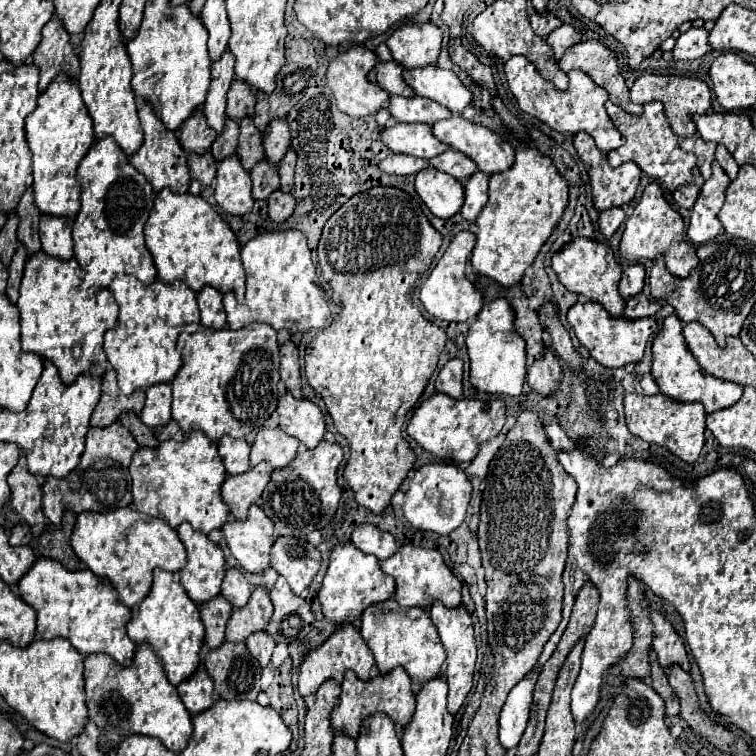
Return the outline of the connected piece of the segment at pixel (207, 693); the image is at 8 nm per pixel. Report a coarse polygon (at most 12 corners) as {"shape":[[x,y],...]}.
{"shape":[[206,668],[176,688],[190,714],[214,702]]}

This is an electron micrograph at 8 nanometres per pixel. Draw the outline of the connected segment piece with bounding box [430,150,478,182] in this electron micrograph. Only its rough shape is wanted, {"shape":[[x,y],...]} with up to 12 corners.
{"shape":[[456,150],[434,156],[430,164],[460,182],[478,166]]}

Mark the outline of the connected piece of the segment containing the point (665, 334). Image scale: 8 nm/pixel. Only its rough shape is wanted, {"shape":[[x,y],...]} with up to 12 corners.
{"shape":[[676,314],[652,342],[652,376],[662,394],[732,406],[742,386],[710,376],[684,342]]}

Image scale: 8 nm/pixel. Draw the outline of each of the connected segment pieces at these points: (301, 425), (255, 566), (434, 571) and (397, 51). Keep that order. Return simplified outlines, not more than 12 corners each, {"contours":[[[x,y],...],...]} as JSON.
{"contours":[[[290,392],[278,400],[280,428],[314,448],[324,438],[322,412]],[[252,504],[246,520],[222,526],[232,556],[248,570],[270,564],[274,524]],[[404,544],[382,570],[396,602],[460,604],[460,580],[436,550]],[[398,26],[386,44],[406,70],[434,66],[442,30]]]}

